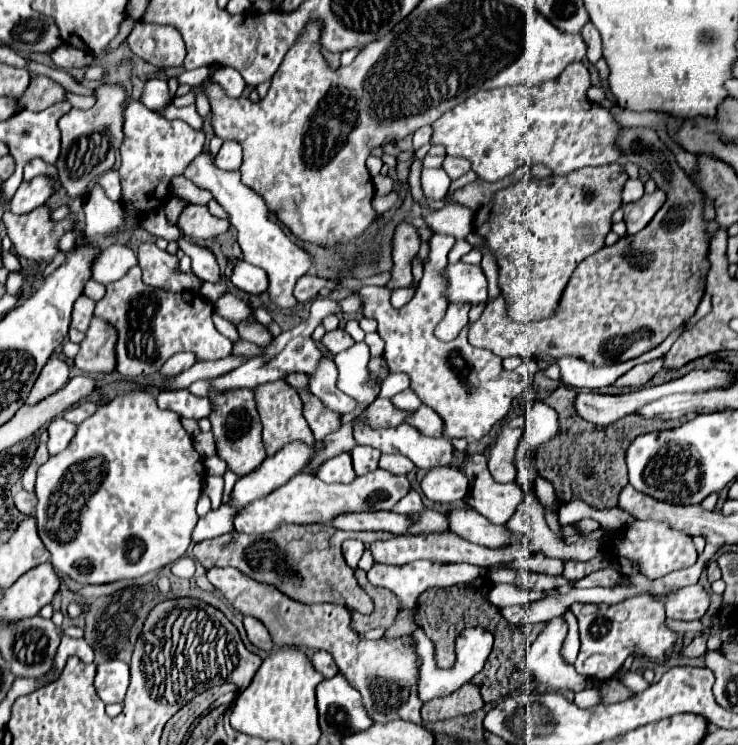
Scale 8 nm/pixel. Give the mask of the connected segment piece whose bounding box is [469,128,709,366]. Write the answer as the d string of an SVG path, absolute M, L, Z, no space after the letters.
M625 128L619 146L629 162L645 168L657 186L667 190L667 202L639 234L623 236L613 246L603 246L597 254L585 258L571 274L551 318L527 324L515 322L505 314L505 294L499 294L469 328L469 342L473 346L493 350L501 358L533 356L557 360L575 356L591 366L607 366L637 358L659 346L695 312L709 268L705 196L687 178L655 130Z

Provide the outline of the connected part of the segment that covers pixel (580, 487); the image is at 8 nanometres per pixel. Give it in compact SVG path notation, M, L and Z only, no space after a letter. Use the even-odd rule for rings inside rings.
M563 384L557 390L553 390L549 396L541 398L541 402L557 410L561 428L553 440L549 440L537 450L537 456L535 456L537 470L541 476L553 482L559 504L567 504L571 500L583 500L597 510L613 508L617 506L619 492L629 482L627 470L625 470L625 446L629 446L631 438L635 438L637 434L657 430L661 420L645 420L639 414L631 414L605 428L593 426L591 422L583 420L577 414L575 398L577 398L577 390ZM585 468L593 472L589 478L583 474Z

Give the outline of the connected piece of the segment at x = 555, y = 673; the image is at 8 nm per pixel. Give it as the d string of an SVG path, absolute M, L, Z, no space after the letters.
M563 618L549 620L549 626L537 636L531 650L525 656L525 666L533 674L535 682L545 684L551 690L579 692L587 688L587 678L577 674L573 664L561 656L561 646L567 636L567 624Z

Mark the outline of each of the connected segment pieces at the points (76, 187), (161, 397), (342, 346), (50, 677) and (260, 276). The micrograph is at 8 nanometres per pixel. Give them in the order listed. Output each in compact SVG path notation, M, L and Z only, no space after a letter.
M103 82L99 88L93 92L95 96L95 106L89 110L79 110L71 108L61 120L59 120L59 130L61 130L61 154L57 160L57 172L59 172L59 182L65 186L69 196L85 196L87 186L97 180L103 172L111 170L115 164L115 150L117 146L123 144L125 132L125 106L127 106L127 90L119 84L107 84Z
M161 390L157 394L157 404L177 412L181 418L205 418L211 412L207 398L197 398L189 390Z
M341 328L327 332L321 342L323 342L323 346L325 346L331 354L339 354L341 350L347 350L349 346L355 344L355 340L353 340L345 330L341 330Z
M61 636L61 644L59 644L59 648L57 648L57 654L55 654L55 662L53 662L53 670L49 670L45 676L41 676L39 680L37 680L37 686L43 686L43 684L49 684L49 682L53 682L59 674L61 674L61 670L63 670L63 666L65 666L65 662L67 662L67 658L69 656L77 656L77 658L81 658L83 662L93 662L93 648L87 644L87 640L85 638L71 638L71 636Z
M229 258L229 262L233 264L233 276L231 282L233 286L257 296L261 292L267 290L267 274L265 270L245 262L243 258Z

